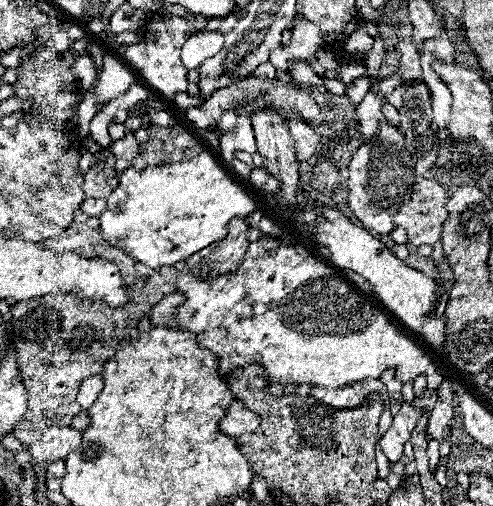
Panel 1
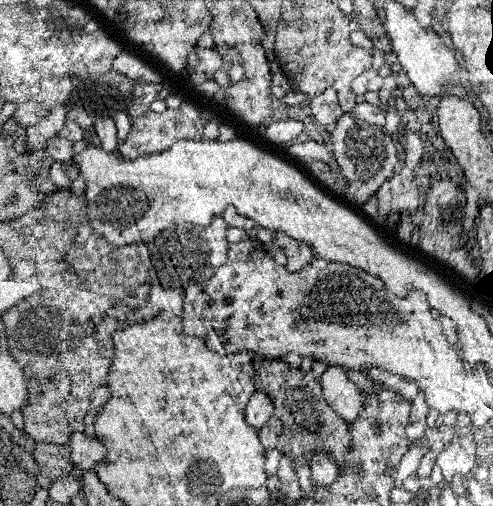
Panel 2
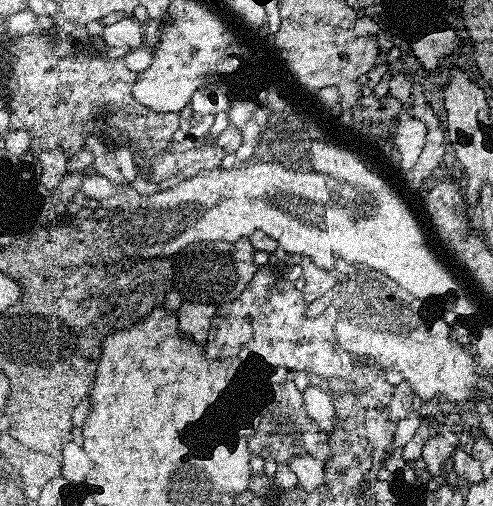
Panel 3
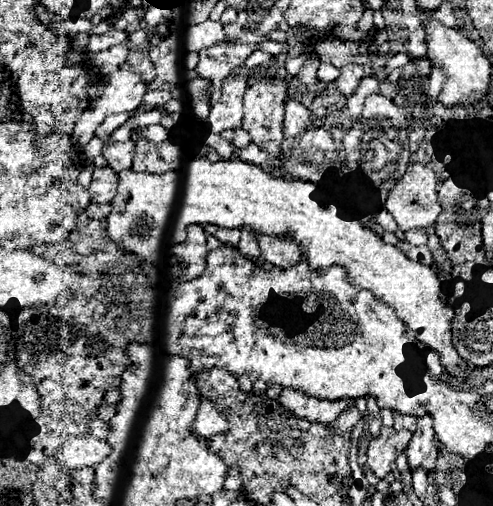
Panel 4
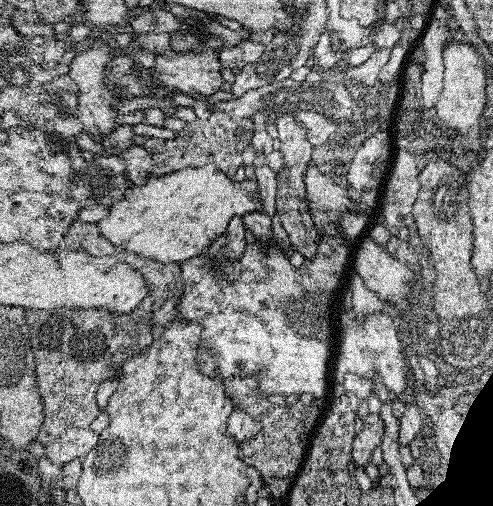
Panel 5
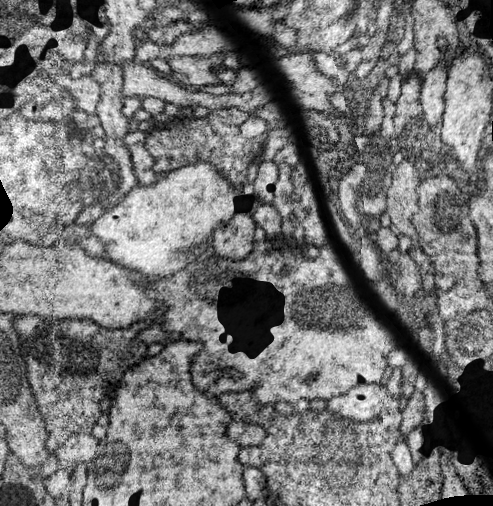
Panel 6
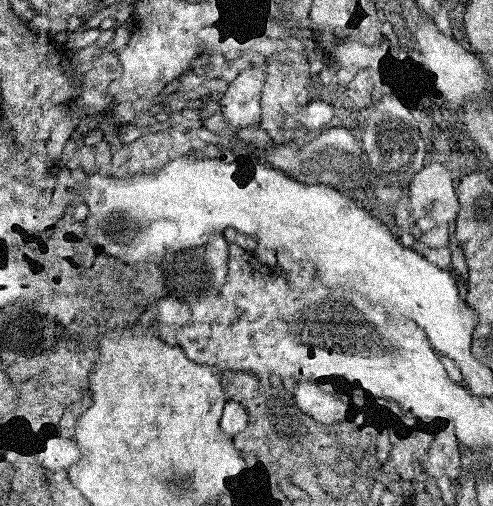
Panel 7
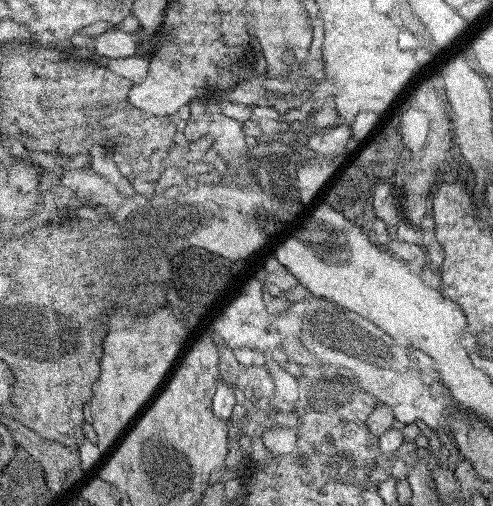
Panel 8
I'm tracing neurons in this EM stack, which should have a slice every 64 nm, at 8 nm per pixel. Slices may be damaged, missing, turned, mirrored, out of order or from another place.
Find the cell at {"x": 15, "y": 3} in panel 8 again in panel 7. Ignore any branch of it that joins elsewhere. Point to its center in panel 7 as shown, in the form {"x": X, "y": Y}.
{"x": 24, "y": 11}

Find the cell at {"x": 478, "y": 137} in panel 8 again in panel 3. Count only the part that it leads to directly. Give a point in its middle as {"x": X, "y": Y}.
{"x": 468, "y": 115}

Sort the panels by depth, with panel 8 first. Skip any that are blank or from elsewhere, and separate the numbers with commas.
8, 3, 2, 7, 4, 1, 5, 6

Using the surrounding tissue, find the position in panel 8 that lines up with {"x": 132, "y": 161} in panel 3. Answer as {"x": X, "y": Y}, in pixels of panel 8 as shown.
{"x": 131, "y": 159}

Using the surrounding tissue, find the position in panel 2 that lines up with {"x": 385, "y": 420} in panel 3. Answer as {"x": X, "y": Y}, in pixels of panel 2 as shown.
{"x": 403, "y": 436}

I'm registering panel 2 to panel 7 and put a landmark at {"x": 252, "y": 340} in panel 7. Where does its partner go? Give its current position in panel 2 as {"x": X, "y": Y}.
{"x": 248, "y": 320}

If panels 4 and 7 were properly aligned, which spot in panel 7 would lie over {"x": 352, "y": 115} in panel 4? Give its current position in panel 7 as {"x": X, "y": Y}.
{"x": 369, "y": 117}

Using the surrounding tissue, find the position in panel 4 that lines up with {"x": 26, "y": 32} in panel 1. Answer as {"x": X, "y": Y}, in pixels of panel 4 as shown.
{"x": 32, "y": 47}

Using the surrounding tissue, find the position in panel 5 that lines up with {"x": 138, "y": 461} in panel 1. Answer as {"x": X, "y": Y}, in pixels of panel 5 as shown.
{"x": 154, "y": 470}

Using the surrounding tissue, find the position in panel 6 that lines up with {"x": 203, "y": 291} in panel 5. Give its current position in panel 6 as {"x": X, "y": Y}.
{"x": 201, "y": 308}

